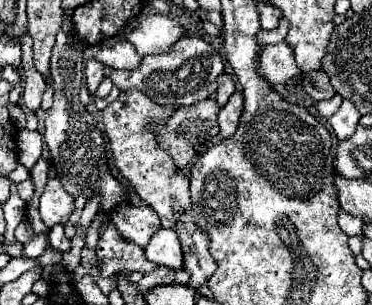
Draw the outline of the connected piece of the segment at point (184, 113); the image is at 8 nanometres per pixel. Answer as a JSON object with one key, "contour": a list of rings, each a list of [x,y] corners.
{"contour":[[[209,98],[207,102],[201,102],[195,106],[177,108],[173,118],[169,118],[163,128],[155,128],[159,132],[159,144],[175,158],[175,162],[181,170],[187,164],[191,164],[191,160],[207,146],[207,142],[211,142],[219,134],[219,122],[217,122],[219,110],[221,110],[221,106]]]}

